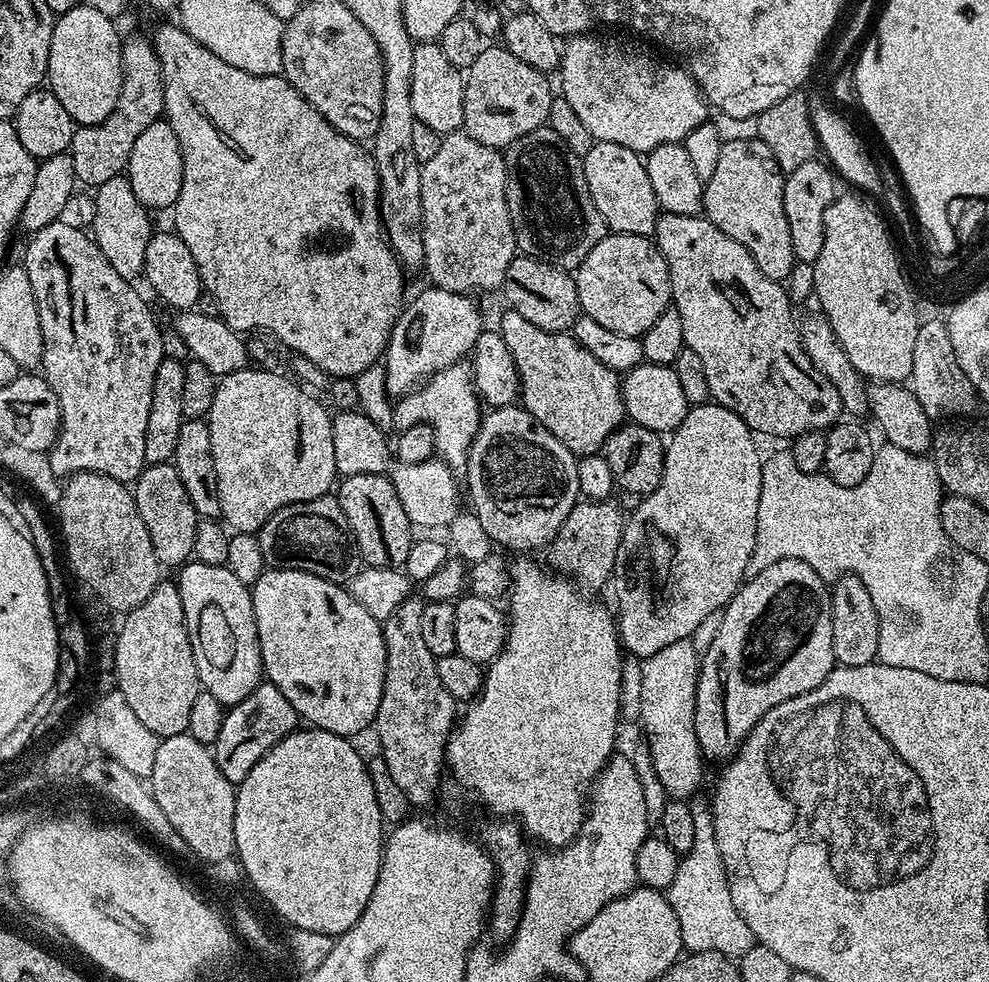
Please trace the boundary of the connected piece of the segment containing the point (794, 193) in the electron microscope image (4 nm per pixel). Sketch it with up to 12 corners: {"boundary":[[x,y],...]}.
{"boundary":[[820,158],[784,176],[797,261],[822,254],[835,171]]}

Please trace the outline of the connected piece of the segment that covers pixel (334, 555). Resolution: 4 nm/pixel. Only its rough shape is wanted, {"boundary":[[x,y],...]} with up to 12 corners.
{"boundary":[[332,494],[278,510],[258,535],[268,568],[344,586],[362,567]]}

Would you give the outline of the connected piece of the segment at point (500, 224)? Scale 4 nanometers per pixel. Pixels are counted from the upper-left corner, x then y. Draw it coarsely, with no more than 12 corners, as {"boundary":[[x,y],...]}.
{"boundary":[[445,132],[423,161],[423,271],[499,289],[518,255],[504,152]]}

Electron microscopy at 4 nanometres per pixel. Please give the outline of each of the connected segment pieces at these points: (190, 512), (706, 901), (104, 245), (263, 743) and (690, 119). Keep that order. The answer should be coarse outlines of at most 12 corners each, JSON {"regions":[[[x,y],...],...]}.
{"regions":[[[145,465],[132,493],[161,567],[186,564],[200,519],[177,468]],[[730,888],[666,895],[687,951],[739,958],[755,944]],[[124,174],[95,192],[90,235],[122,278],[144,275],[154,231]],[[262,682],[225,711],[211,745],[239,786],[297,731],[294,706]],[[569,36],[558,88],[593,141],[647,154],[710,105],[687,67]]]}

